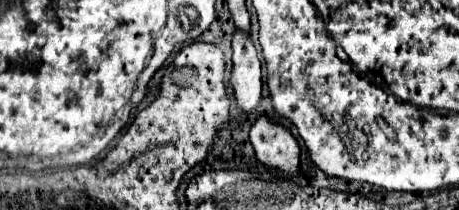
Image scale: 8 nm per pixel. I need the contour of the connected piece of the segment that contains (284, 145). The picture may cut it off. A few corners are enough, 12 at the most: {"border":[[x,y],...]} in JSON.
{"border":[[259,116],[249,140],[263,164],[299,170],[299,144],[285,126]]}

